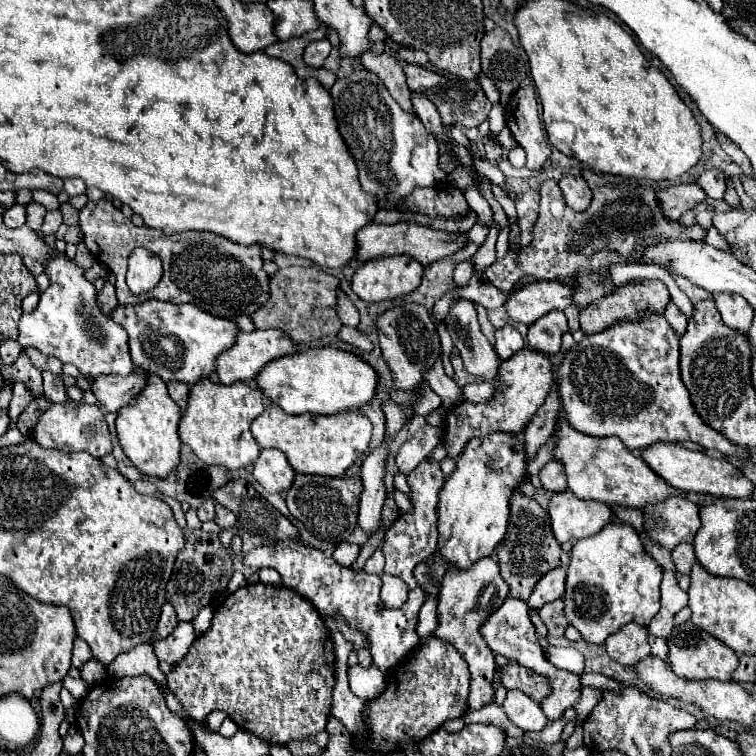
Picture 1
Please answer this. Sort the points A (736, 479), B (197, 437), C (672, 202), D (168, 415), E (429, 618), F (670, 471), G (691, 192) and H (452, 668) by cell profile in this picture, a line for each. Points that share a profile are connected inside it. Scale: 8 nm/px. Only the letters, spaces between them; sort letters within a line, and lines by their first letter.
A F
B
C G
D
E
H

